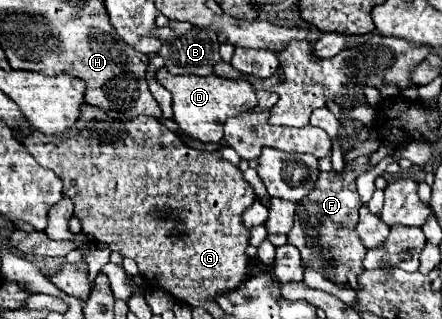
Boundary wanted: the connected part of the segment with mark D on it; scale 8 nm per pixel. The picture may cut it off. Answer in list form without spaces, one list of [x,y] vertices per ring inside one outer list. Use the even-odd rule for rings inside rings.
[[[166,67],[158,69],[156,77],[172,93],[174,121],[178,123],[178,127],[186,135],[202,143],[218,143],[222,139],[224,121],[238,113],[250,111],[258,103],[254,87],[244,79],[222,79],[218,75],[172,75]]]

